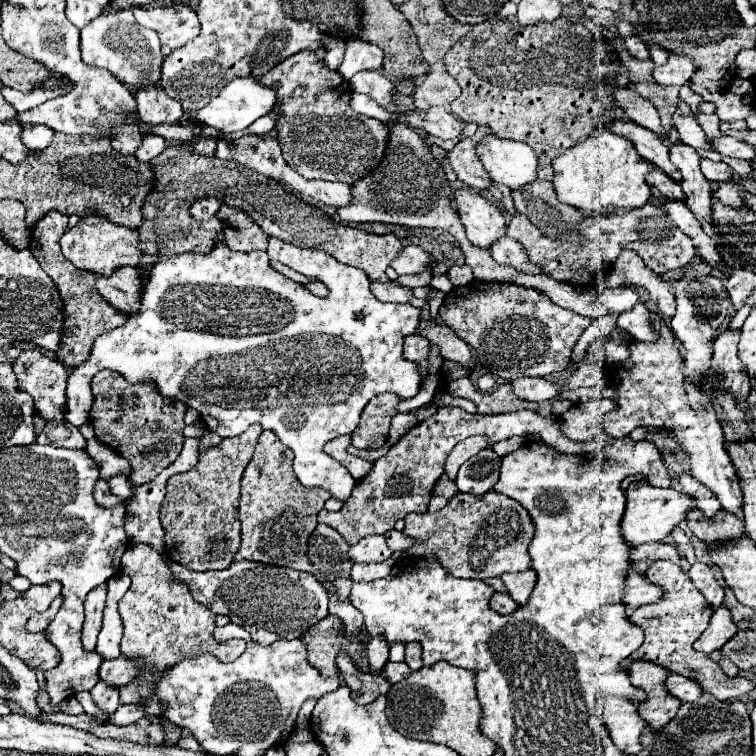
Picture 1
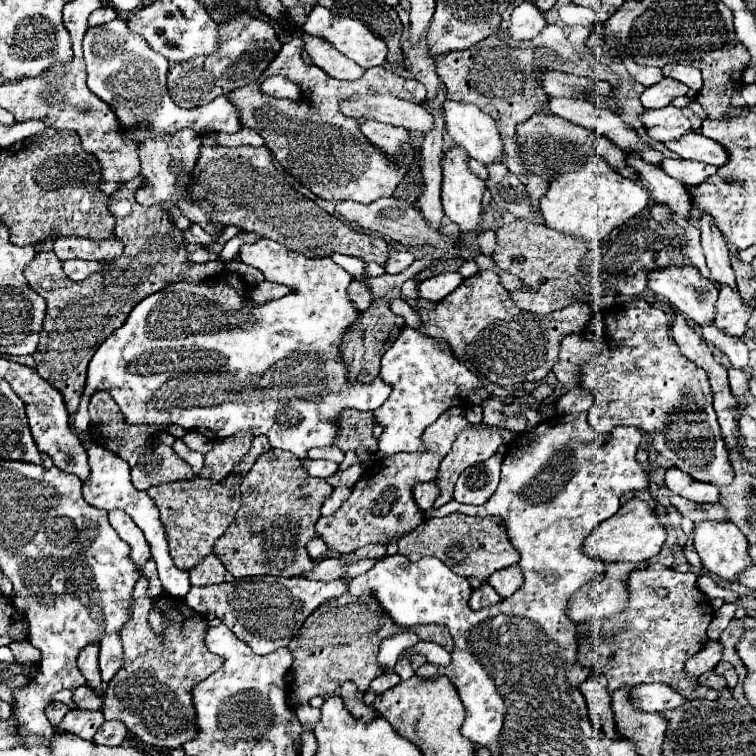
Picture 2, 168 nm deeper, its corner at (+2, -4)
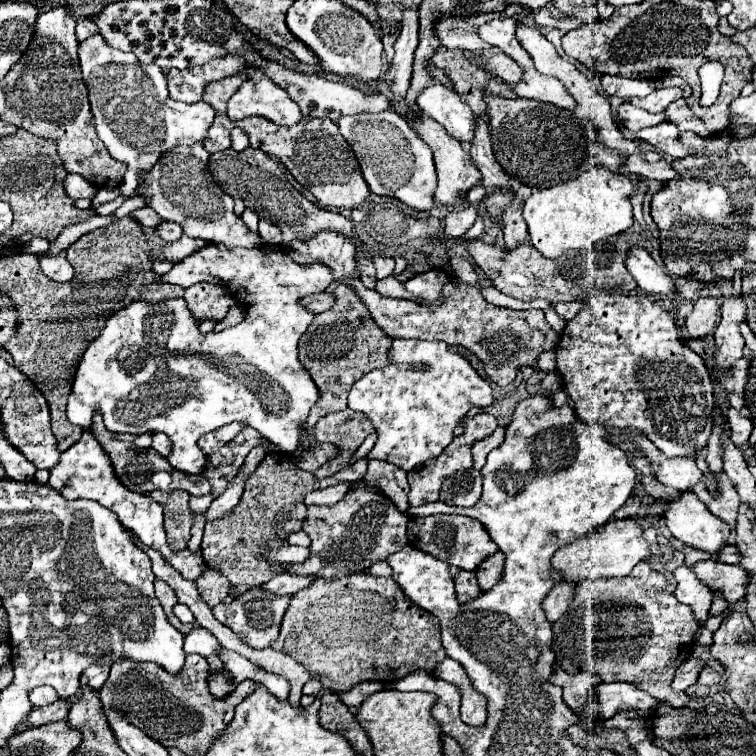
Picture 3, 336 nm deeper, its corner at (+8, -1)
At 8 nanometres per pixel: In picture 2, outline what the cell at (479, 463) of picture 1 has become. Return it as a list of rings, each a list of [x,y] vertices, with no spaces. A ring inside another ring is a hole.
[[[492,455],[488,461],[468,467],[456,481],[454,501],[468,505],[482,505],[498,487],[502,455]]]

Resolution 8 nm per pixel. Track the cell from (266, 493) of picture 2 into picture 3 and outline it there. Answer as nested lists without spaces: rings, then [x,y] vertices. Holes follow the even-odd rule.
[[[268,452],[266,458],[248,476],[242,500],[232,510],[232,516],[206,524],[204,540],[202,540],[204,562],[210,568],[220,570],[238,588],[238,592],[244,592],[252,586],[266,584],[268,580],[272,580],[272,576],[276,576],[276,574],[284,572],[284,568],[288,568],[288,564],[272,562],[272,560],[264,558],[264,554],[270,550],[288,546],[288,534],[302,530],[302,522],[306,518],[304,496],[312,490],[326,488],[326,486],[332,486],[338,482],[359,481],[365,475],[367,465],[367,458],[362,458],[353,465],[342,468],[340,472],[332,474],[330,478],[318,480],[314,474],[300,470],[290,454]]]

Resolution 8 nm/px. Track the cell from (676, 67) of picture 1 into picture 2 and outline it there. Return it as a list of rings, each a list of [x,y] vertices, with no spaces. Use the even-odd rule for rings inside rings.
[[[664,79],[652,87],[648,87],[642,95],[640,101],[646,109],[662,109],[666,105],[670,105],[676,97],[682,97],[688,93],[688,87],[680,81],[672,81],[672,79]]]

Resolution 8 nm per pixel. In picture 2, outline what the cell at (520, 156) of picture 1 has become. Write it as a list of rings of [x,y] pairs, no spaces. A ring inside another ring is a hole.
[[[446,101],[442,109],[446,117],[446,133],[454,139],[454,143],[462,145],[470,157],[484,165],[504,161],[502,139],[490,115],[482,113],[472,103]]]

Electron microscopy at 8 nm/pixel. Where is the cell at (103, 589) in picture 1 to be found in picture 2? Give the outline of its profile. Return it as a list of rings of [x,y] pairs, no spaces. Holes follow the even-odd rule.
[[[92,643],[82,651],[82,655],[78,657],[78,669],[86,677],[86,685],[94,687],[94,691],[102,695],[104,683],[100,679],[100,669],[98,669],[98,643]]]

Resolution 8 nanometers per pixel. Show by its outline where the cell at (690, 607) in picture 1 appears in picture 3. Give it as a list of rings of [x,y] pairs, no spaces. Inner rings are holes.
[[[648,562],[636,564],[636,568],[624,578],[578,582],[574,602],[570,604],[568,612],[552,624],[552,628],[556,664],[568,674],[590,670],[598,674],[602,682],[630,682],[646,690],[650,696],[658,698],[658,702],[666,702],[670,706],[686,706],[692,700],[686,692],[674,692],[670,684],[678,664],[682,664],[684,658],[690,656],[700,624],[692,612],[692,606],[682,604],[674,598],[674,584],[668,582],[662,572],[652,570]]]

